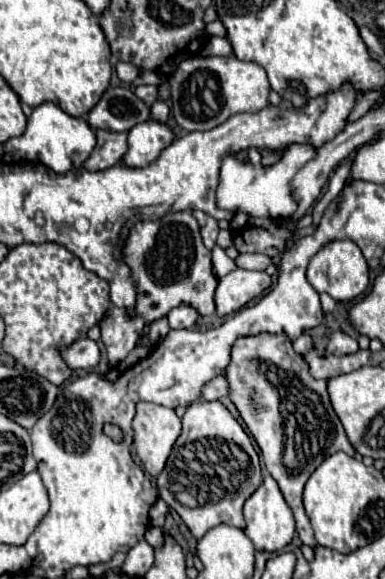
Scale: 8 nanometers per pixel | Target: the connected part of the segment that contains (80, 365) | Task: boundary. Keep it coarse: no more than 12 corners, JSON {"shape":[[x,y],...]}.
{"shape":[[89,338],[59,348],[71,370],[91,370],[99,362]]}

